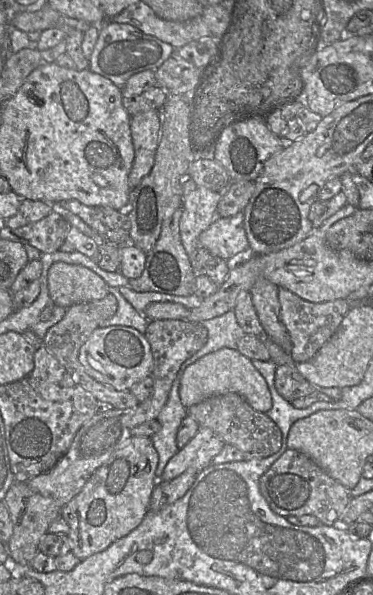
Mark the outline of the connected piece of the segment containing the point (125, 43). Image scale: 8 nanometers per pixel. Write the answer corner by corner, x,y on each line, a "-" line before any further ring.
106,21
99,27
99,36
89,58
89,70
109,79
114,85
123,87
136,73
146,70
156,72
175,50
169,43
147,35
132,25

